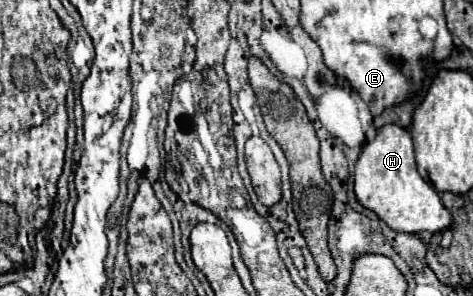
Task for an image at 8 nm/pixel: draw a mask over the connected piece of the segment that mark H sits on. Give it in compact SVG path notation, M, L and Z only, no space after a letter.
M396 124L382 126L376 138L364 144L356 160L354 192L364 208L378 214L378 218L384 220L396 232L420 234L426 230L430 234L436 234L446 230L452 222L452 214L442 204L436 188L426 182L416 170L410 132Z

